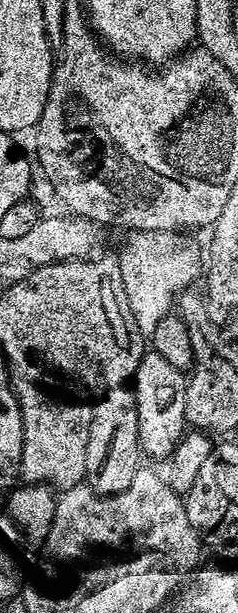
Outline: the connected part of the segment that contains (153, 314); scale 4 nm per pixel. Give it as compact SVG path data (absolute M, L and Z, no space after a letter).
M144 230L131 233L127 238L130 239L117 259L120 276L124 276L128 308L132 308L136 324L140 324L140 332L144 336L152 336L156 332L156 324L175 309L180 295L191 289L190 285L198 274L198 250L186 239L189 237L178 232Z

